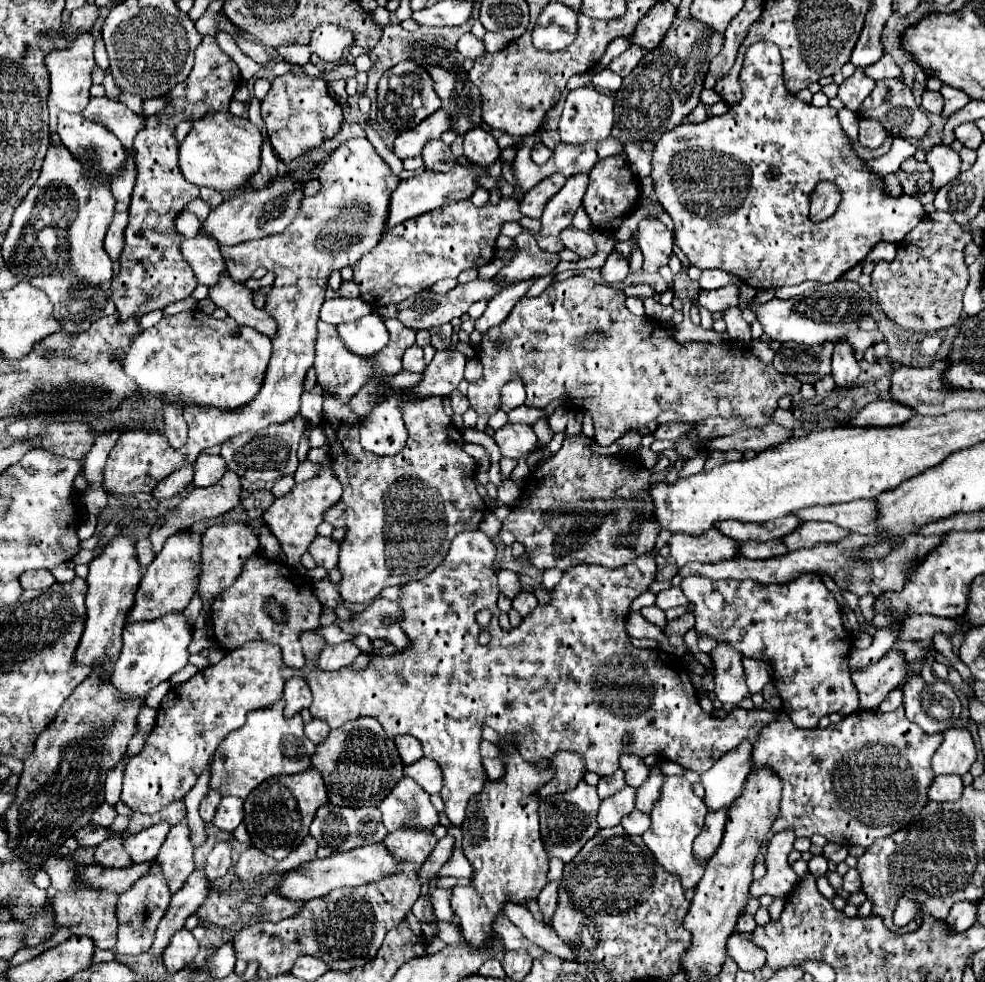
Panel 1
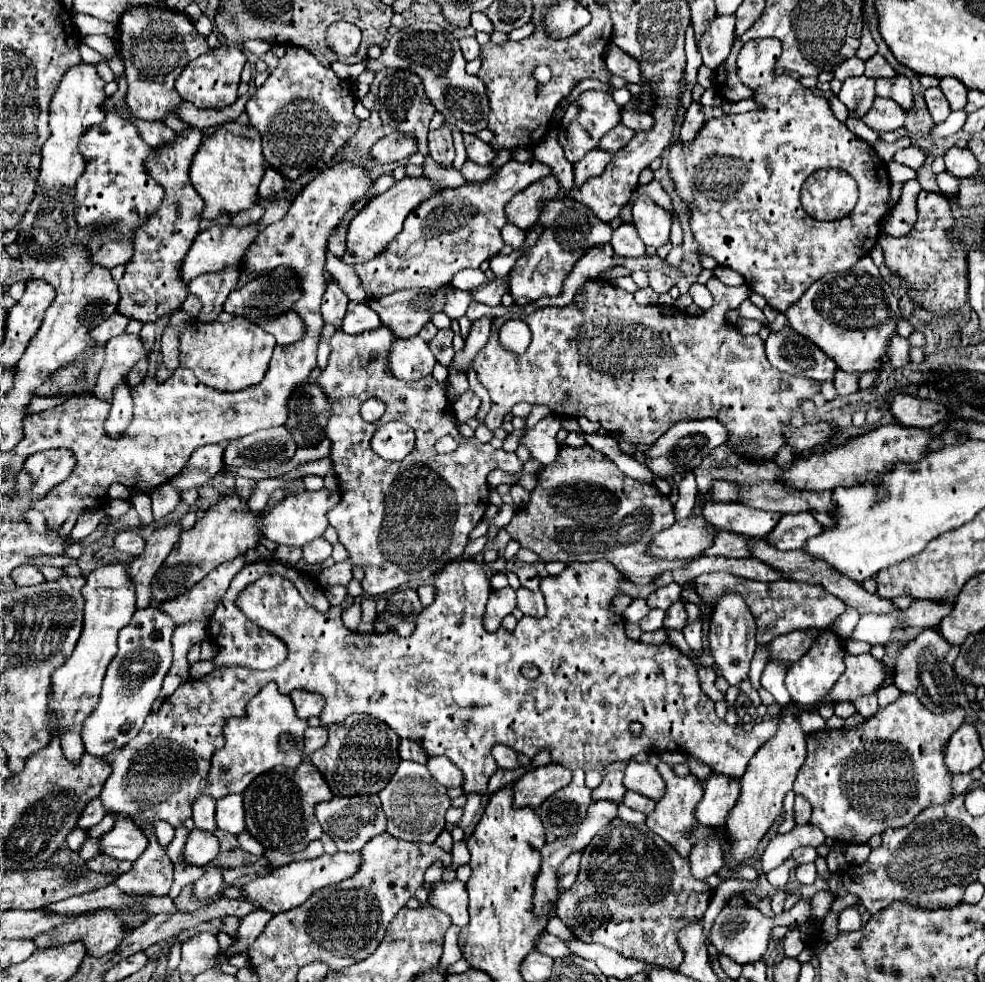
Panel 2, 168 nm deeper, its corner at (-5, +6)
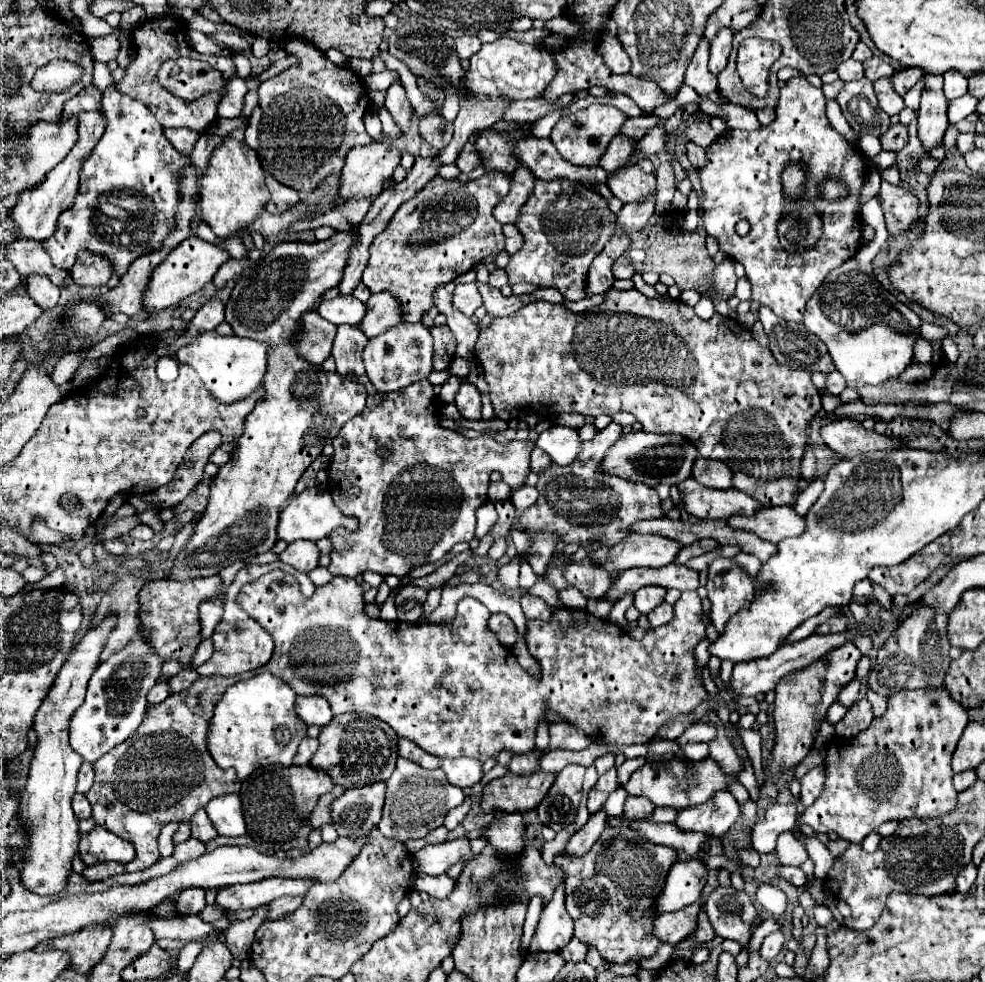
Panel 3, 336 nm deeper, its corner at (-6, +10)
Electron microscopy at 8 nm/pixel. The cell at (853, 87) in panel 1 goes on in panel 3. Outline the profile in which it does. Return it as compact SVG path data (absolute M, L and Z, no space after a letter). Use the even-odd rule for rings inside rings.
M867 79L845 83L837 95L837 103L851 129L857 133L873 133L881 137L891 125L887 113L877 105L873 83Z

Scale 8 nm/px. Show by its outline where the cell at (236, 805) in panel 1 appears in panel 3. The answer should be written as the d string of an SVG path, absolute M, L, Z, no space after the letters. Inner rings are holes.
M221 795L207 803L205 807L215 831L223 837L239 837L247 833L247 826L241 811L239 795Z

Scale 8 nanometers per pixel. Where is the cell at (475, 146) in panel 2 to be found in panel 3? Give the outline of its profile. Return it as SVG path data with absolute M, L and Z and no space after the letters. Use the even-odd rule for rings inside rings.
M467 143L467 145L463 147L463 151L459 153L459 157L457 157L455 165L459 167L459 171L461 171L461 173L471 173L475 167L479 167L479 165L481 165L479 161L481 161L481 159L477 157L477 151L475 151L473 143Z

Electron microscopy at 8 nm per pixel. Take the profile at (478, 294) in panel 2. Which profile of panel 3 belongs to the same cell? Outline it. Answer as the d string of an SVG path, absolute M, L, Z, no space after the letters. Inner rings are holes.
M467 283L467 285L457 285L455 287L453 307L459 309L463 315L473 317L475 309L481 307L481 305L483 305L483 301L481 301L481 295L479 295L475 283Z

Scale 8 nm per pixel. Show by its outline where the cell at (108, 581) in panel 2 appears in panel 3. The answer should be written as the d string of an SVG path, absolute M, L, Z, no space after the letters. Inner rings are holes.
M109 615L99 627L93 627L85 633L81 643L71 651L67 663L59 671L49 695L35 715L33 727L37 731L37 745L29 767L27 787L19 801L19 819L23 821L23 829L27 829L27 857L21 871L21 883L29 893L39 897L57 895L67 887L71 861L77 855L79 819L71 809L71 797L75 793L77 771L83 759L69 745L69 719L85 697L87 681L97 667L101 649L113 627L115 617Z

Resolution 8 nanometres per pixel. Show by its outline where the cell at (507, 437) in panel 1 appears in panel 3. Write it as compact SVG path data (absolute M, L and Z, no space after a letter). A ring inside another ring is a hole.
M549 427L547 431L543 431L537 439L537 447L543 449L553 463L557 465L569 465L577 455L579 455L579 449L581 449L581 439L579 439L579 433L577 429L571 429L571 427Z

